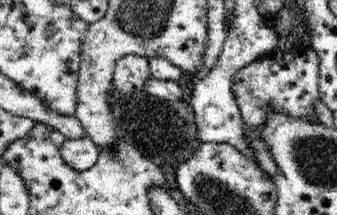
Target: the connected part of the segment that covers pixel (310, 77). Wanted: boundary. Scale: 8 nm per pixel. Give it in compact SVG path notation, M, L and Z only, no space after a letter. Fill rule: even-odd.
M299 46L292 47L287 53L270 51L265 53L259 62L252 61L242 68L234 78L235 94L240 106L243 120L247 123L247 130L252 135L252 125L260 123L260 110L257 104L266 99L274 99L280 107L286 107L292 115L307 116L315 119L313 102L318 96L318 70L316 70L316 54ZM243 80L243 82L240 82Z

